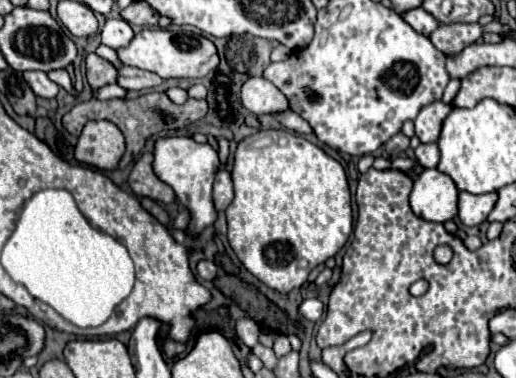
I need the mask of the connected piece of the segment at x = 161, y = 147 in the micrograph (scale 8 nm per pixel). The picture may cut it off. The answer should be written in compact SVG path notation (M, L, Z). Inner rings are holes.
M161 138L155 144L153 168L155 174L175 190L177 200L189 210L191 220L187 232L191 236L199 236L207 226L213 225L217 212L213 208L211 186L215 172L219 170L219 156L209 144L197 144L193 138Z

